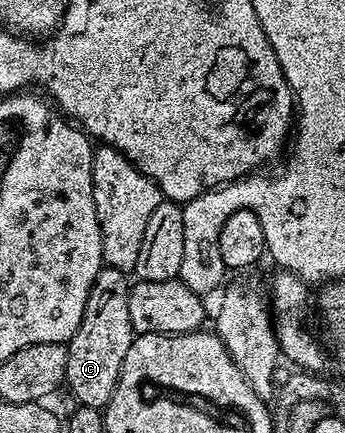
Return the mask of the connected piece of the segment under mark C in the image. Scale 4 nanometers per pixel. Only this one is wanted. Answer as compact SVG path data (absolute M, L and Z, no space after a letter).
M105 267L92 283L80 327L76 327L76 335L72 335L66 345L68 367L64 385L67 390L70 388L78 405L105 410L106 404L112 399L124 367L124 355L128 355L128 347L132 347L136 336L132 319L128 316L130 286L127 274Z

